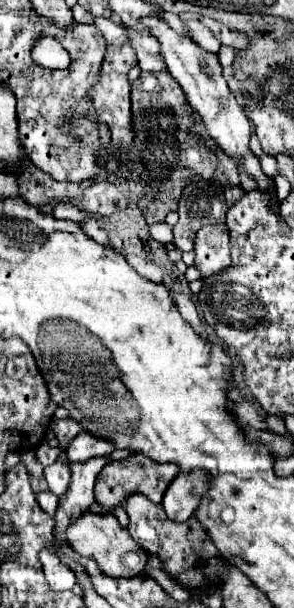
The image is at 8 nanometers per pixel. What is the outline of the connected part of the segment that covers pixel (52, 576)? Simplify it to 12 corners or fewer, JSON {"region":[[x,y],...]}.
{"region":[[41,549],[45,579],[53,591],[71,591],[77,577]]}

